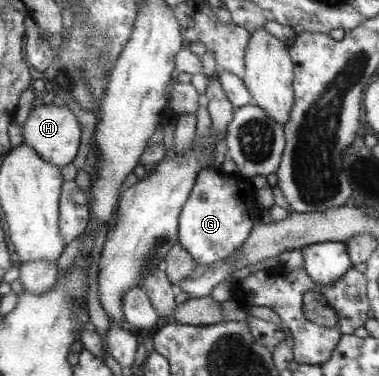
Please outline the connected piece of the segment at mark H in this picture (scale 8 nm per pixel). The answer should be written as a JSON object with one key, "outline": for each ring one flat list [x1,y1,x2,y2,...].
{"outline":[[43,104,33,107,29,112,27,120,23,122,21,127,21,134,23,135,22,142,25,142,31,150,35,150,35,154,39,154,38,156,43,161,61,168,65,164,71,163,75,158,81,130,79,123,69,109]]}

